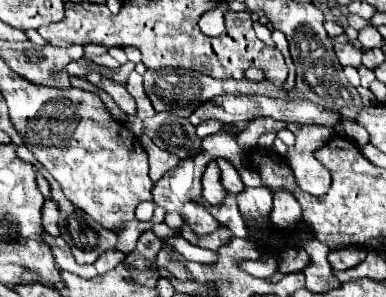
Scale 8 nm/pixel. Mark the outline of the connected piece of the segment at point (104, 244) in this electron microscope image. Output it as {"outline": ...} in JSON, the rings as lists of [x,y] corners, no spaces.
{"outline":[[[33,159],[32,164],[51,185],[51,199],[59,205],[59,227],[61,227],[61,237],[67,241],[71,247],[71,253],[79,265],[85,263],[95,263],[95,259],[109,249],[109,229],[103,229],[99,223],[95,223],[87,213],[79,211],[73,207],[67,197],[63,195],[61,187],[57,181],[53,181],[53,176],[39,163]]]}

